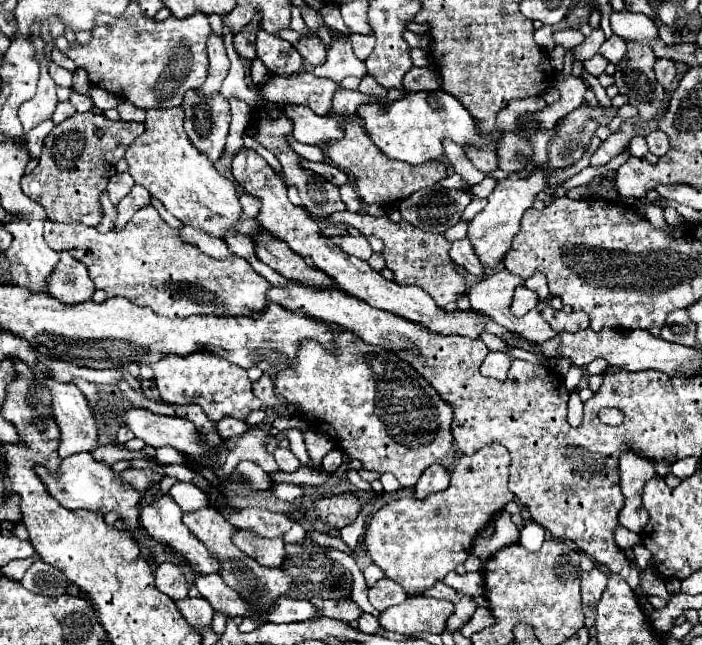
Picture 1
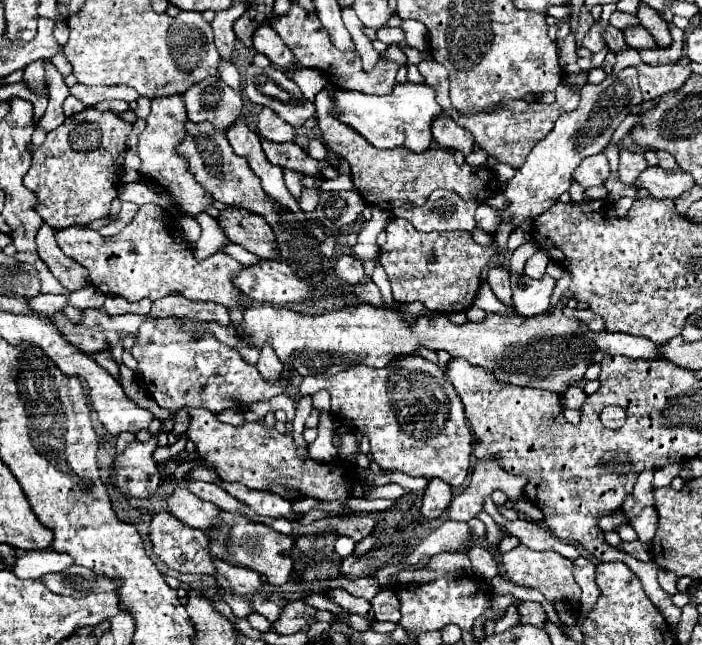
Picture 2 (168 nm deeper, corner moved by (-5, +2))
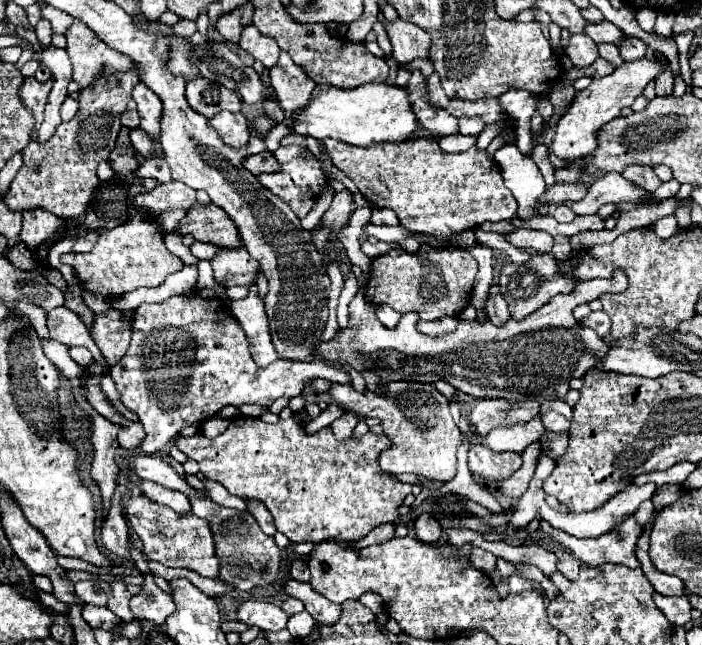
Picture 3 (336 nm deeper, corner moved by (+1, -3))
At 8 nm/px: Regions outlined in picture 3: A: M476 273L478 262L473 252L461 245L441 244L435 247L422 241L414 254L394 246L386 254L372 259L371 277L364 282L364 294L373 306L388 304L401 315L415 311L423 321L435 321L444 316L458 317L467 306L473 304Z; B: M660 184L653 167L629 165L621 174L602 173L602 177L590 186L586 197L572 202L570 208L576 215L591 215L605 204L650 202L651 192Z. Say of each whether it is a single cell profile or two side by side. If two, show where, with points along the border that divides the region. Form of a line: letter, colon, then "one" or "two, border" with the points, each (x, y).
A: one
B: two, border (621, 174), (635, 183), (650, 192)

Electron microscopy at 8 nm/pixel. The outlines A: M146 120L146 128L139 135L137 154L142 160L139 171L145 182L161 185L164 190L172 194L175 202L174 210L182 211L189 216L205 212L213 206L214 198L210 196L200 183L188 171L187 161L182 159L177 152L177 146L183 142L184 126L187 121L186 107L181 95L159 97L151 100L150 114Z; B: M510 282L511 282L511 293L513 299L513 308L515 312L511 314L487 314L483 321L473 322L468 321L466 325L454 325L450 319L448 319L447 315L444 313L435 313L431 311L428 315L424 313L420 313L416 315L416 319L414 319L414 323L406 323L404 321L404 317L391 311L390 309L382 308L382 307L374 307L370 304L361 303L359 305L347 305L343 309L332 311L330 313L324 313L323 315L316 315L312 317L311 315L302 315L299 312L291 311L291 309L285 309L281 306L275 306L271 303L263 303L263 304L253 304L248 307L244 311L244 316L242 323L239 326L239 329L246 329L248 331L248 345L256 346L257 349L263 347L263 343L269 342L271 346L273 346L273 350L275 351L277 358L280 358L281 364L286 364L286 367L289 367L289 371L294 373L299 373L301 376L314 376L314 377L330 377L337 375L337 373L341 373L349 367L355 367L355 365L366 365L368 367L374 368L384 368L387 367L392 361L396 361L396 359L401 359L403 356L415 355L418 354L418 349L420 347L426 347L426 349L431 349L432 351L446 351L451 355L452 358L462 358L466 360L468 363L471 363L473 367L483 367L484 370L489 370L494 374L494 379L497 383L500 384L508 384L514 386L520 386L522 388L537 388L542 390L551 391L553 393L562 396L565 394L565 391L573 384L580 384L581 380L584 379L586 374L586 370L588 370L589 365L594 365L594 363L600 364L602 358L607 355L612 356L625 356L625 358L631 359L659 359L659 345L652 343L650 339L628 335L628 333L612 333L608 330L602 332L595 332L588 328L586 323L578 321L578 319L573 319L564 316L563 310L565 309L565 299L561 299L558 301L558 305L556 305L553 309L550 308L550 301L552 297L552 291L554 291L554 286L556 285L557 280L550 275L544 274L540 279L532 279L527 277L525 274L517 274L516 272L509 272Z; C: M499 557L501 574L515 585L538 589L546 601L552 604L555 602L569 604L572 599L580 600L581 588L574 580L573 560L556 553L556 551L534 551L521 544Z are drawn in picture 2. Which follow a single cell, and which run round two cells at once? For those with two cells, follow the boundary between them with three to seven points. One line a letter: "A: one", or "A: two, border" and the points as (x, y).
A: one
B: two, border (549, 309), (530, 317), (524, 317), (519, 313), (515, 313)
C: one

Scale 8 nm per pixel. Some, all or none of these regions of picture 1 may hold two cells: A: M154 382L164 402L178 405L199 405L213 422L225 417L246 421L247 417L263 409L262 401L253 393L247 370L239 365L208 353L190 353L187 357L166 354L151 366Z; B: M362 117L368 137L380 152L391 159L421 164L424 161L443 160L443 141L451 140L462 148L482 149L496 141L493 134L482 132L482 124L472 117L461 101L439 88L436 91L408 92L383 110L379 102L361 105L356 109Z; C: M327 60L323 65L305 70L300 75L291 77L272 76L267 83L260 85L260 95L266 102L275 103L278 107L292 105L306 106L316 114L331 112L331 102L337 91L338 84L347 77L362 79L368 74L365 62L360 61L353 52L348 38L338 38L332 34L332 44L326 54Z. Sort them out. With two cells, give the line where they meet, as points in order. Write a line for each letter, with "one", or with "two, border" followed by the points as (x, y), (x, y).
A: one
B: one
C: two, border (310, 69), (317, 76), (330, 78), (338, 83)

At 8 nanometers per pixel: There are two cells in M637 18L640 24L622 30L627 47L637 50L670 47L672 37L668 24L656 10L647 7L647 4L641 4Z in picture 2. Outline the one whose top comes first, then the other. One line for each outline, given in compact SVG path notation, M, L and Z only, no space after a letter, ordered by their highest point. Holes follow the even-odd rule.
M641 4L637 10L637 18L640 25L648 30L656 41L657 48L666 49L672 44L672 37L667 22L660 17L659 13L647 4Z
M638 24L631 27L626 27L622 30L624 34L624 40L627 43L627 47L644 50L649 48L657 48L656 41L648 33L647 29L644 29L644 26Z

